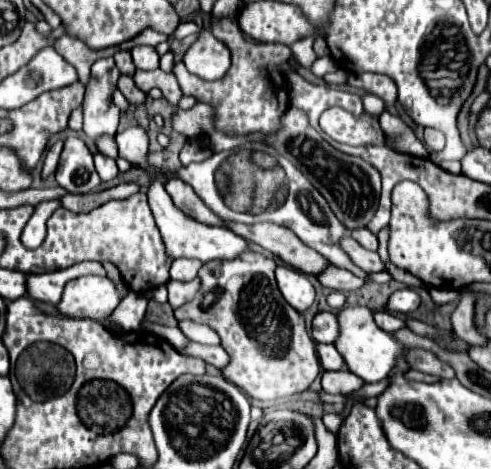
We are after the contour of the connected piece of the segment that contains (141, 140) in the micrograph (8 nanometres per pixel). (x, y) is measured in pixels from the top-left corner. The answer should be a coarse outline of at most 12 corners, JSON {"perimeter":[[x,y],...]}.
{"perimeter":[[142,128],[116,134],[120,156],[157,174],[148,154],[148,134]]}

